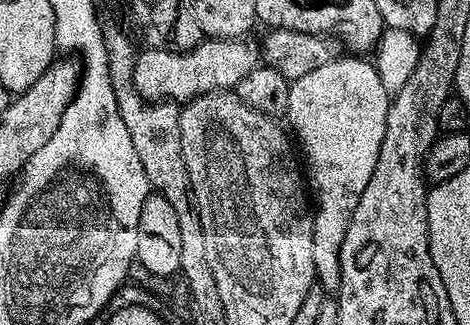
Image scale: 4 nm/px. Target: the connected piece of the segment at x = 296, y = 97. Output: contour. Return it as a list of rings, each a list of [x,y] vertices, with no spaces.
[[[353,54],[342,55],[336,60],[327,62],[327,66],[319,66],[319,70],[311,70],[311,74],[303,74],[303,78],[292,81],[289,86],[287,121],[289,120],[290,125],[288,124],[288,127],[303,157],[303,172],[307,177],[307,184],[311,189],[316,208],[313,212],[316,281],[327,294],[336,294],[341,285],[343,238],[347,238],[347,226],[351,226],[351,214],[355,206],[359,206],[359,198],[363,198],[363,190],[367,190],[367,182],[371,182],[375,162],[379,162],[379,146],[383,146],[383,134],[387,130],[387,110],[391,94],[383,90],[383,82],[379,82],[376,67],[365,60],[368,59],[358,58]]]

